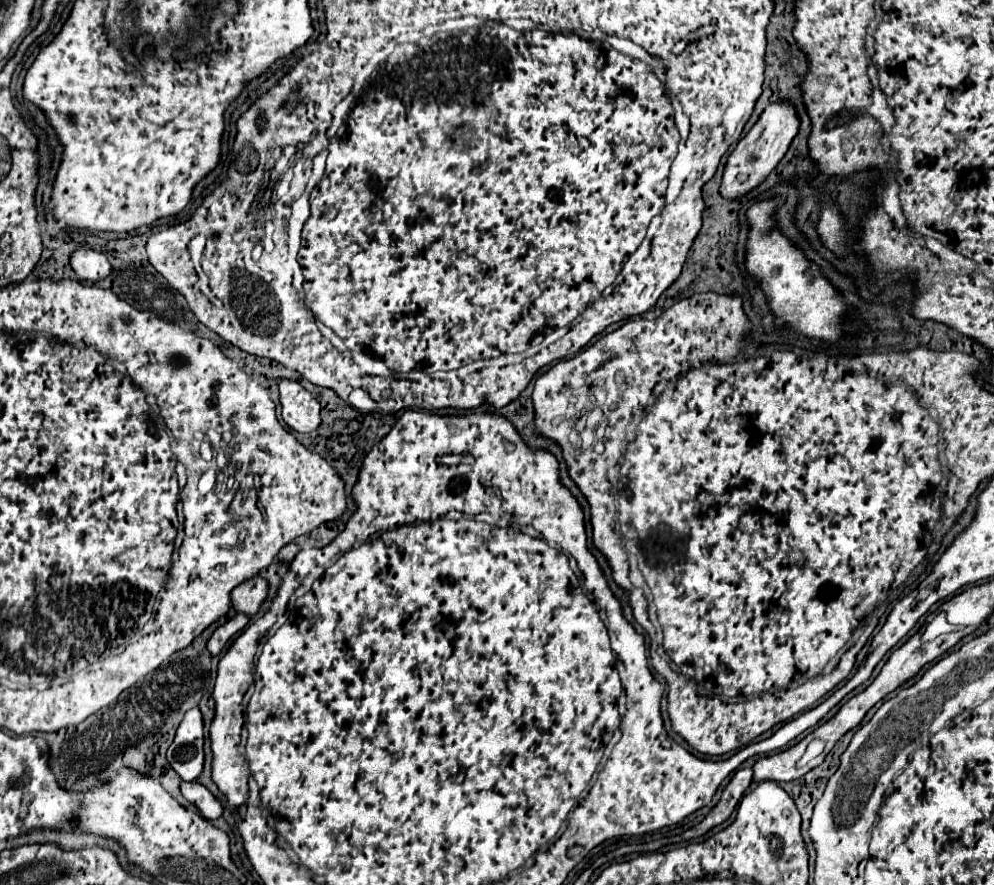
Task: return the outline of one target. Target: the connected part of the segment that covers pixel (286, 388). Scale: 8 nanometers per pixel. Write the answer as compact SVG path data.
M279 377L277 379L279 387L279 399L283 405L283 421L299 433L309 433L319 427L321 417L319 417L319 401L303 389L297 381Z

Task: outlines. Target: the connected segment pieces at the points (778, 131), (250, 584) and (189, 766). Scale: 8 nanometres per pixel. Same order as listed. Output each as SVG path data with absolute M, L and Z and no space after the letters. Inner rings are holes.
M779 99L775 103L769 103L765 111L761 113L759 121L751 127L751 131L737 143L733 153L729 155L729 161L725 165L721 193L725 199L737 199L745 193L749 193L753 187L757 187L779 163L779 159L787 153L793 137L799 131L799 117L791 103L785 99Z
M257 575L233 589L231 603L237 613L255 615L259 611L261 603L265 601L265 597L267 597L267 581Z
M195 707L185 713L177 727L175 739L167 749L169 765L183 781L195 781L203 771L203 721Z

